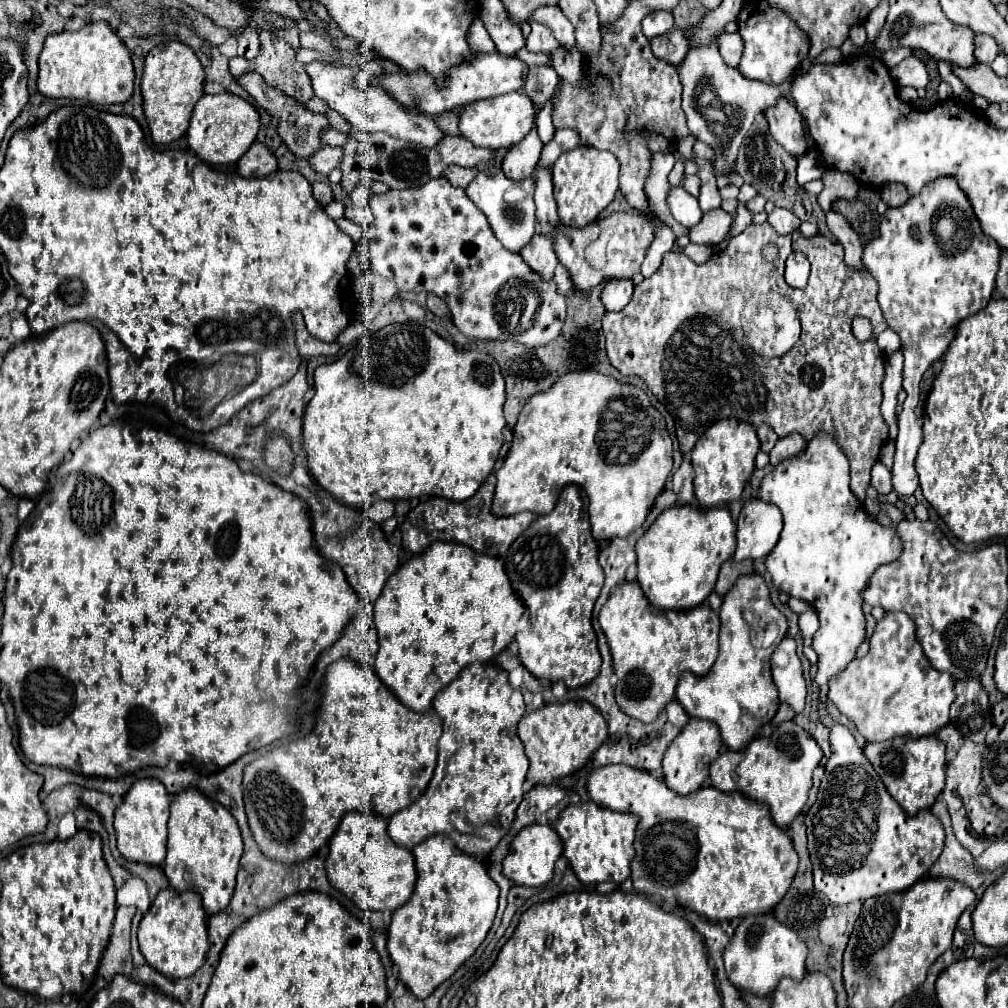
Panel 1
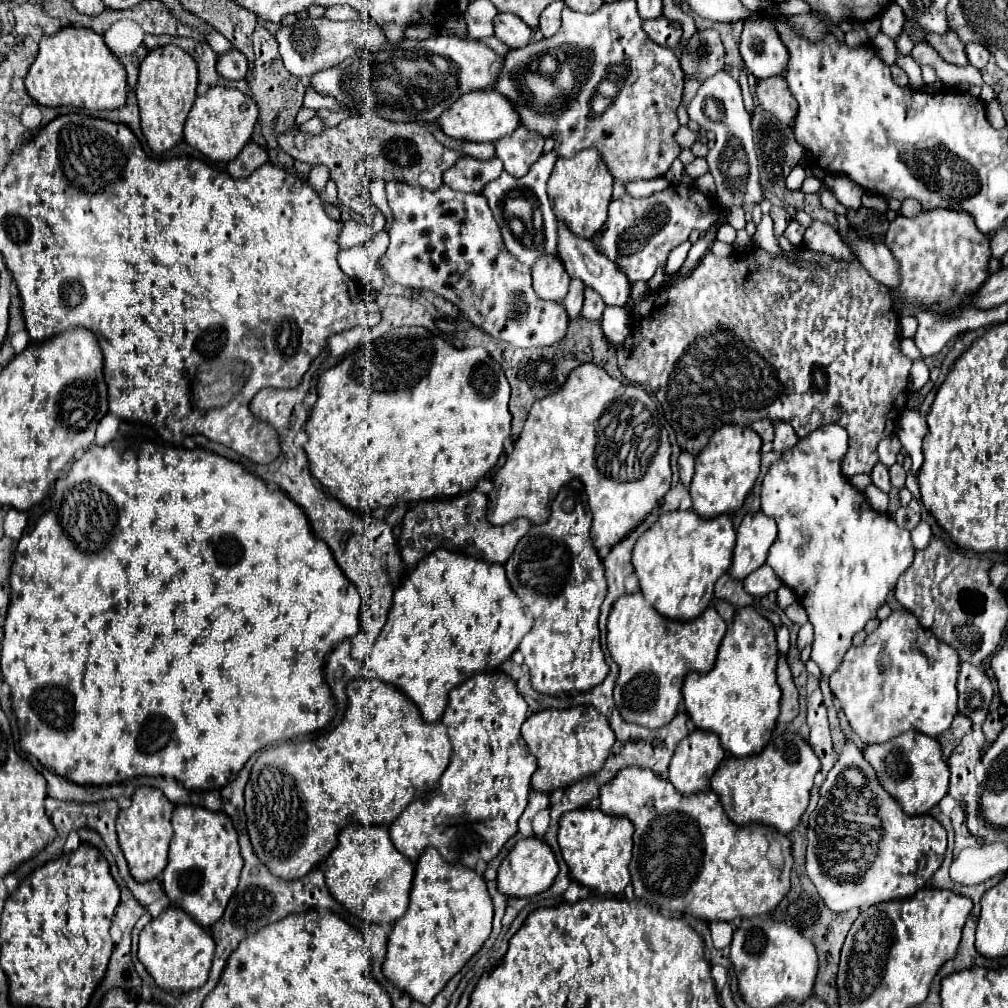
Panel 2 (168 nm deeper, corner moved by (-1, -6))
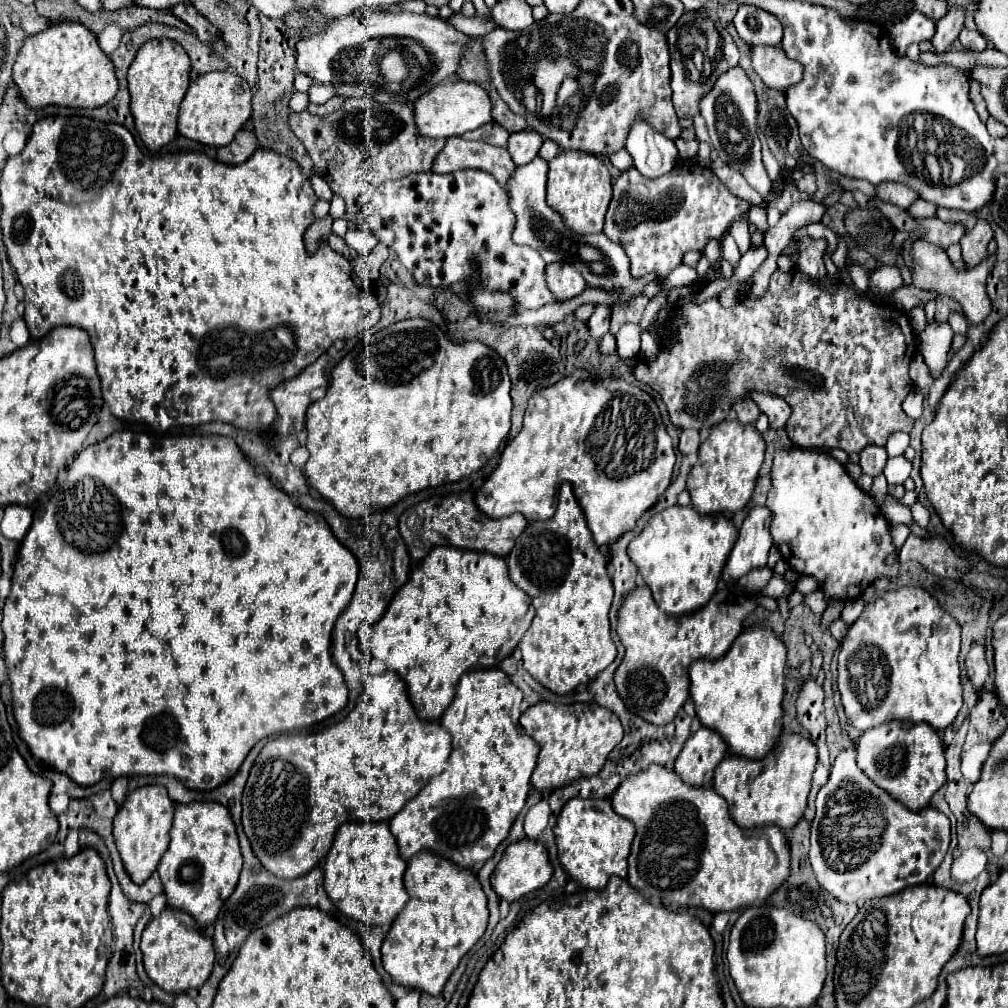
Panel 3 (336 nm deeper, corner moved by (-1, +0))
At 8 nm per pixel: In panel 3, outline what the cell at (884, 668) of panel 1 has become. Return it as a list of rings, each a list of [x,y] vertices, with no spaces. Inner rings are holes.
[[[900,587],[888,591],[870,605],[848,629],[848,635],[840,643],[838,653],[838,691],[848,723],[858,731],[870,731],[888,721],[912,721],[928,723],[934,729],[946,729],[958,715],[962,705],[962,679],[960,679],[960,625],[940,609],[920,587]]]

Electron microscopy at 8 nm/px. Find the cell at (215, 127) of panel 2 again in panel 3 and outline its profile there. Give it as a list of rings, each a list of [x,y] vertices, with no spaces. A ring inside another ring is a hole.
[[[214,71],[208,75],[200,75],[180,103],[178,115],[178,131],[180,135],[194,139],[198,143],[210,147],[224,147],[232,143],[236,133],[246,125],[252,115],[252,89],[250,85],[240,79],[234,71]]]

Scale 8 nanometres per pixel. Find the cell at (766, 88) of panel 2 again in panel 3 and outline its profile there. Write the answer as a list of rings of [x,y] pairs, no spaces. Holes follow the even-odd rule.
[[[752,47],[752,65],[764,85],[780,93],[786,93],[802,79],[802,67],[792,63],[782,47]]]

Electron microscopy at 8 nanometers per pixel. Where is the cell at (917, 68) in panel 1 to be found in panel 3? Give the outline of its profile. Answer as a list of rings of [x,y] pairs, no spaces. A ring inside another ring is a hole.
[[[912,11],[906,19],[894,25],[894,29],[890,32],[890,42],[894,51],[904,56],[906,47],[910,43],[930,41],[934,33],[936,33],[936,25],[930,19],[924,19],[924,15],[920,15],[918,11]]]

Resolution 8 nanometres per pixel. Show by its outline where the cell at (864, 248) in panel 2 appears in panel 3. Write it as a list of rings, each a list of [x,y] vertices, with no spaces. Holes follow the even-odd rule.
[[[916,243],[914,249],[910,251],[914,267],[912,267],[912,285],[918,289],[934,289],[940,295],[950,295],[954,297],[962,309],[964,315],[970,319],[972,325],[984,321],[984,317],[990,313],[990,299],[986,297],[986,279],[994,269],[994,261],[992,259],[984,259],[980,265],[966,269],[962,273],[952,269],[952,263],[948,261],[946,251],[936,251],[936,247],[928,247],[926,243]]]

